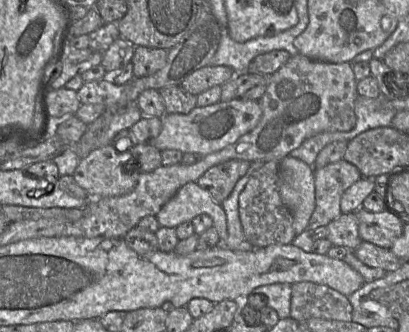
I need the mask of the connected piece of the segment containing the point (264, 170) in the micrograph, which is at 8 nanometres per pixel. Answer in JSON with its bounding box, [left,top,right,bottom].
[238,161,296,248]

